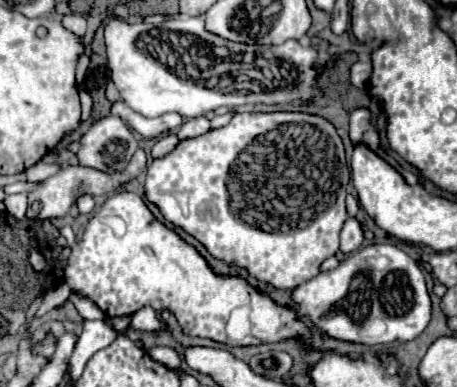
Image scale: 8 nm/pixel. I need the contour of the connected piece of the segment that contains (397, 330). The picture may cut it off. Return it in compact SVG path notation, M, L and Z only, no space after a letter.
M366 245L350 253L334 271L298 285L292 305L308 315L316 331L364 345L412 341L424 331L432 315L430 293L418 263L394 245Z

